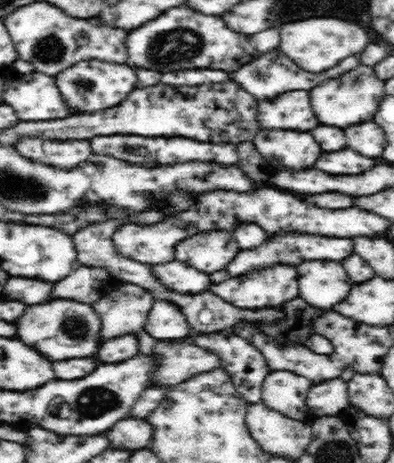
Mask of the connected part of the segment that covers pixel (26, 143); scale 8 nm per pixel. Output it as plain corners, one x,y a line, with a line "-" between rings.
27,136
18,140
16,150
22,156
48,164
49,167
64,168
77,167
89,155
89,141
41,141
43,137

